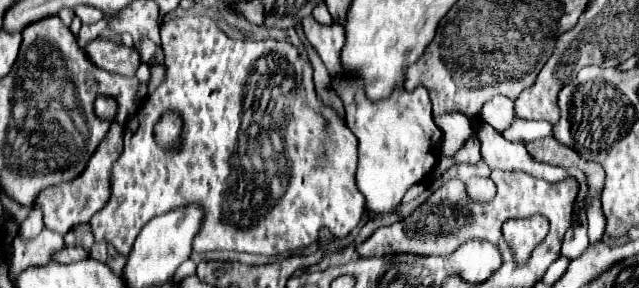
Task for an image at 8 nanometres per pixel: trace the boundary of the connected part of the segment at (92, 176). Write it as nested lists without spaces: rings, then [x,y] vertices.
[[[114,122],[110,132],[108,132],[108,136],[100,142],[96,152],[92,154],[86,170],[76,180],[72,180],[72,184],[58,184],[56,188],[46,188],[36,198],[36,202],[44,210],[44,224],[46,224],[48,230],[58,232],[58,234],[66,234],[74,226],[86,224],[100,208],[104,208],[104,204],[108,202],[108,196],[110,196],[112,166],[114,166],[114,162],[118,160],[118,156],[122,152],[122,136],[124,136],[122,126]]]

